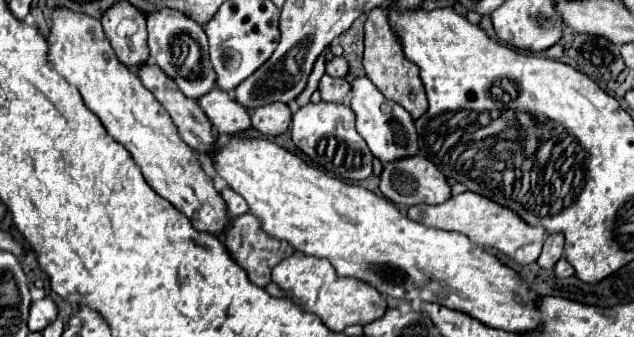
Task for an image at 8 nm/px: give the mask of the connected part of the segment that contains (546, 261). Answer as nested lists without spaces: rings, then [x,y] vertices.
[[[548,235],[542,255],[538,257],[538,265],[544,269],[552,269],[556,265],[556,261],[562,257],[564,251],[564,237],[562,235]]]

